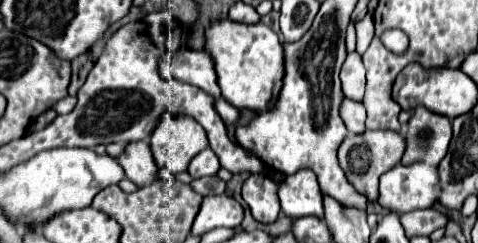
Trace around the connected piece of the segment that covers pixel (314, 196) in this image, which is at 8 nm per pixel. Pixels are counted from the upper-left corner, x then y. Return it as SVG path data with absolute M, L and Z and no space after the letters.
M301 169L295 175L285 177L285 181L279 187L279 201L281 201L281 211L291 219L307 215L324 217L319 183L315 173L309 169Z

